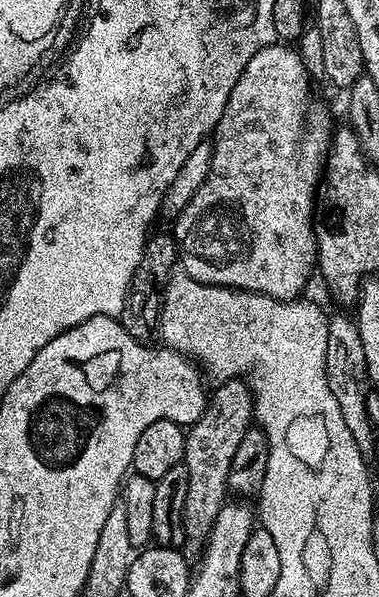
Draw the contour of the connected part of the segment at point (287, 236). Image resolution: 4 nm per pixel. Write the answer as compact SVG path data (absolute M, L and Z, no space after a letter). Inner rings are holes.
M272 45L261 49L257 53L253 53L253 57L249 61L249 65L245 65L245 69L241 73L241 77L237 77L237 85L233 85L233 93L229 93L229 101L225 105L225 113L221 113L221 121L215 126L213 132L213 161L209 165L209 175L205 177L205 181L201 181L201 189L197 189L193 193L193 197L189 201L189 205L185 205L185 209L179 214L178 219L173 223L173 234L175 237L175 246L179 248L178 262L181 264L182 270L187 272L191 279L196 279L202 283L208 283L214 287L233 287L236 291L255 291L258 295L267 295L271 299L280 301L295 301L306 292L309 280L317 271L317 248L315 245L315 223L313 220L317 215L317 191L285 191L283 197L273 197L271 189L263 189L263 185L259 185L259 153L249 149L259 149L259 133L255 131L253 135L249 133L249 119L251 117L259 117L259 97L273 97L271 91L285 91L281 87L285 85L297 85L299 91L305 89L313 89L312 76L305 69L305 65L301 61L298 50L291 45Z

